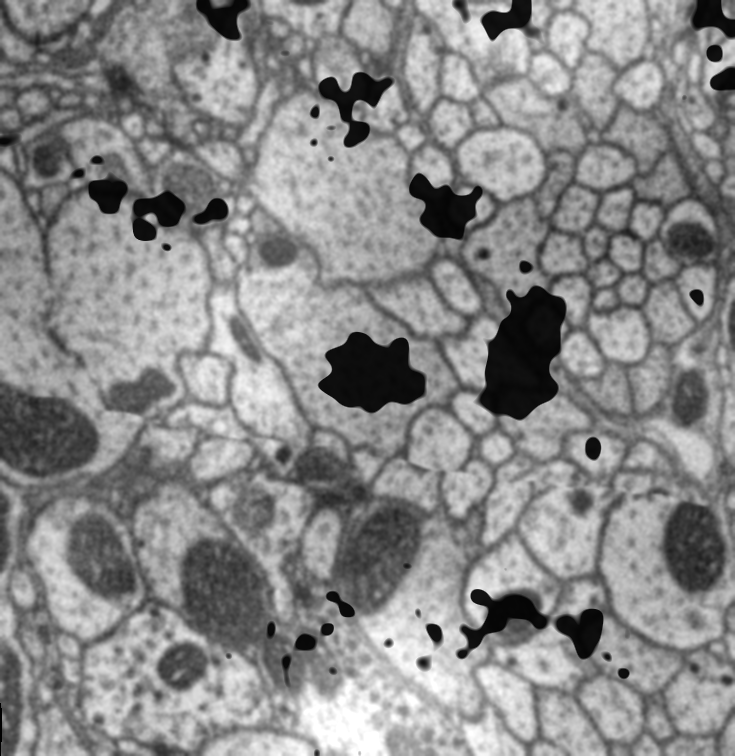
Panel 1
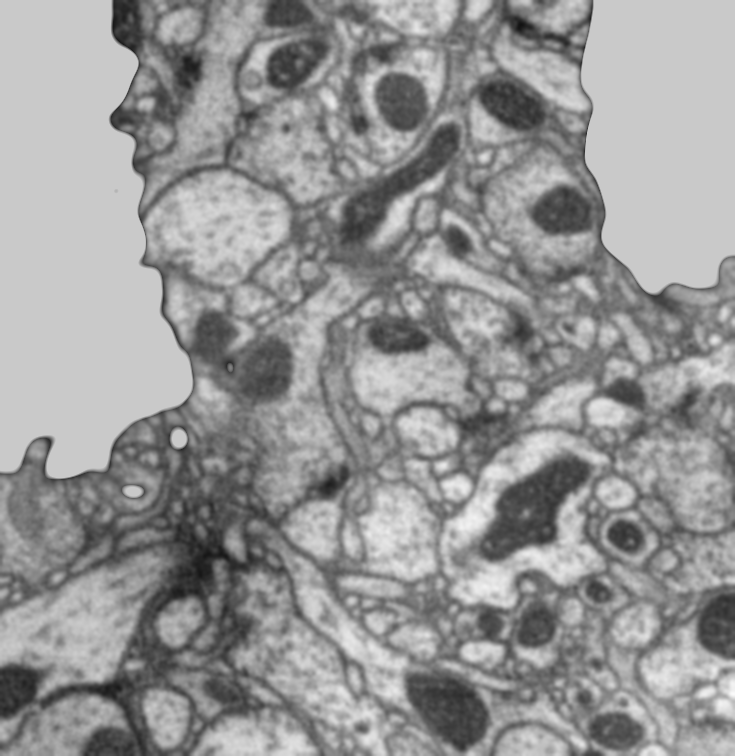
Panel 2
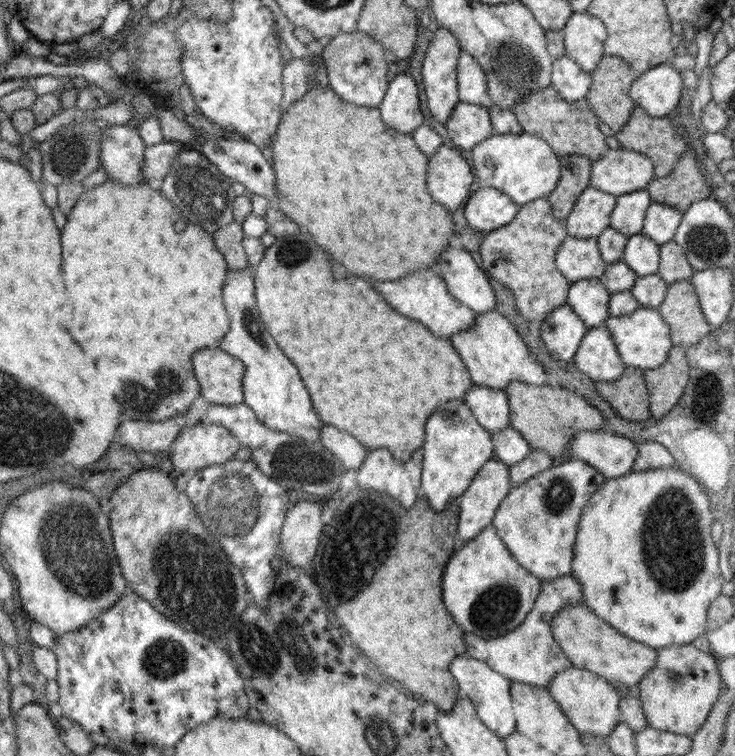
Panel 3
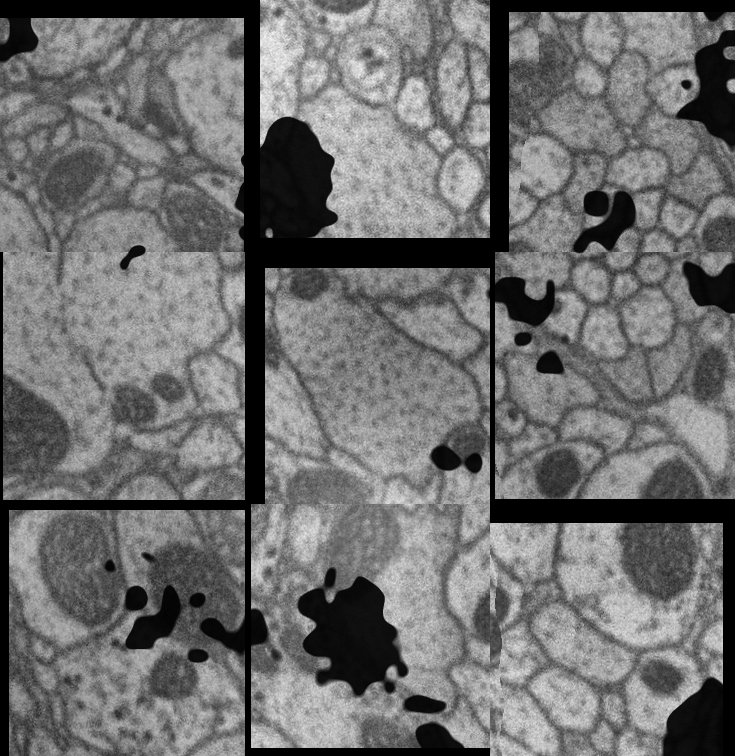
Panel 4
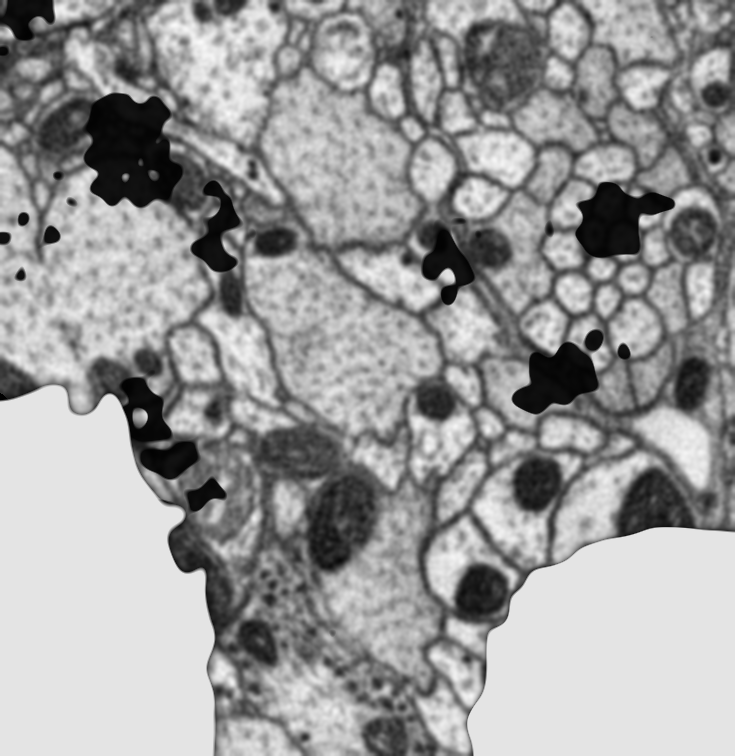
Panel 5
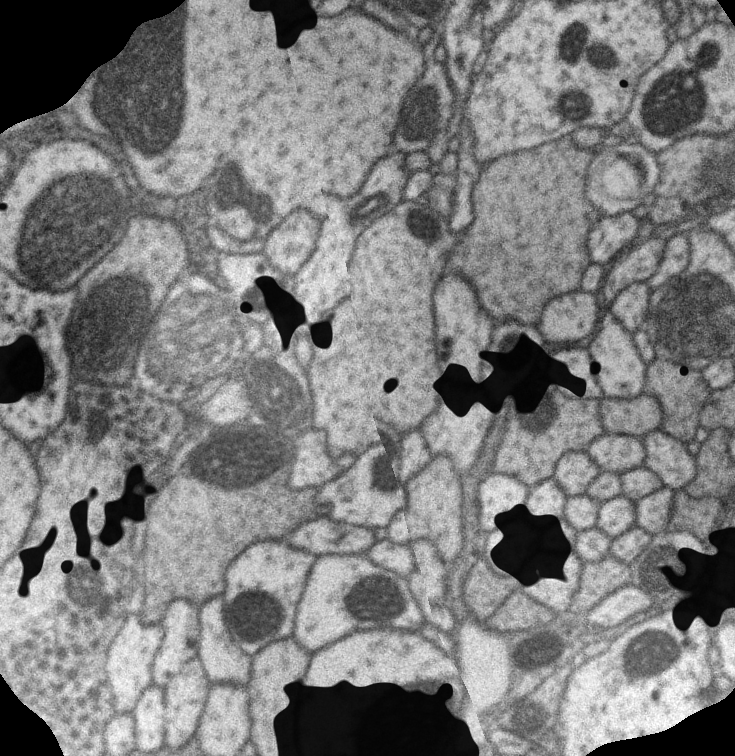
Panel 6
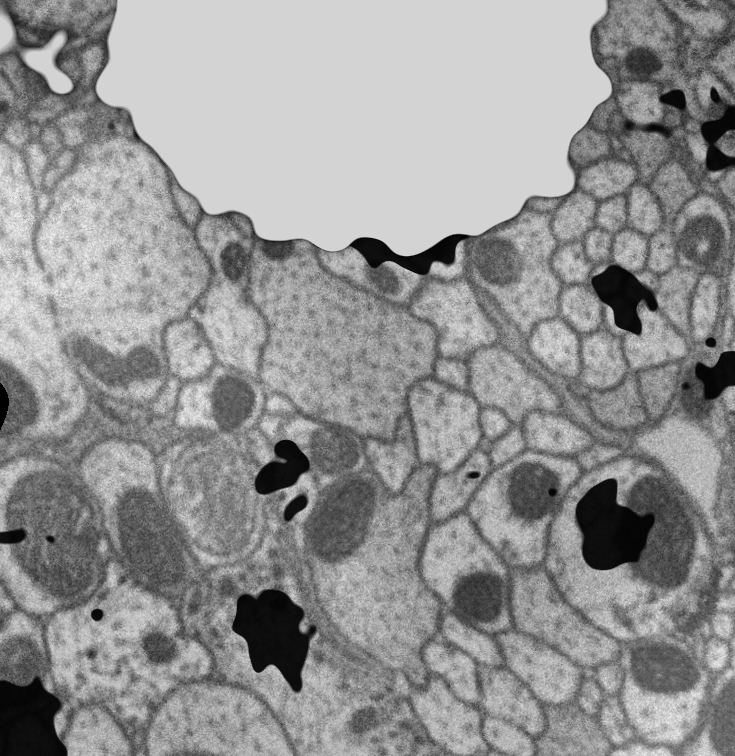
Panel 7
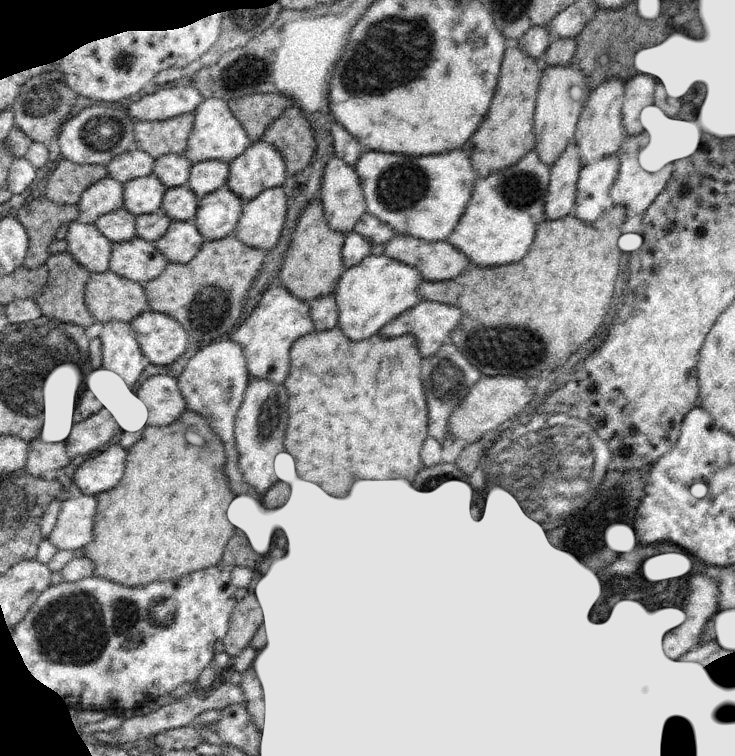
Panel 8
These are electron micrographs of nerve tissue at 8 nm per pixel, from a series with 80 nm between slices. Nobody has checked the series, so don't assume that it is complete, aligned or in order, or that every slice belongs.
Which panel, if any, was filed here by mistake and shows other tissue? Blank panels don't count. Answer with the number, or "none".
2

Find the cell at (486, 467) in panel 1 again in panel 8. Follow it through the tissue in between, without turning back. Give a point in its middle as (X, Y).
(436, 261)

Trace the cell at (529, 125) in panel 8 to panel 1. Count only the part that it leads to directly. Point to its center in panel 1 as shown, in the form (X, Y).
(648, 668)

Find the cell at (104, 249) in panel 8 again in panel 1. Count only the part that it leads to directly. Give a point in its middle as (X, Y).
(600, 167)

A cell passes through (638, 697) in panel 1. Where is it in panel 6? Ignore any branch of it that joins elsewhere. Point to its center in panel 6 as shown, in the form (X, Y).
(224, 729)

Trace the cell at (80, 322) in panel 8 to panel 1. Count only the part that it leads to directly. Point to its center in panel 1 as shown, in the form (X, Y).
(555, 122)

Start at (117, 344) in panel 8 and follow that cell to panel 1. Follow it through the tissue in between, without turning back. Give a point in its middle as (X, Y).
(507, 164)

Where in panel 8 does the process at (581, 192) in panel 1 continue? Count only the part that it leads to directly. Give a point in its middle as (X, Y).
(136, 259)

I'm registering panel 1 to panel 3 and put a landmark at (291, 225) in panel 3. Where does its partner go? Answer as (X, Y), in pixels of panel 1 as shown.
(272, 222)

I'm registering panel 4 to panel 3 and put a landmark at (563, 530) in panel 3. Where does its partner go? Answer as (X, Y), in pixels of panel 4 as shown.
(551, 534)

